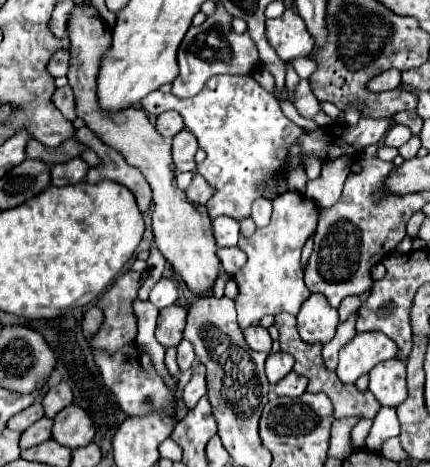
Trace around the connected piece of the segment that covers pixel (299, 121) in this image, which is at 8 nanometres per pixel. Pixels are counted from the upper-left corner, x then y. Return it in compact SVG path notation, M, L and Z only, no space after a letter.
M285 98L285 100L281 100L281 110L283 110L283 114L285 114L291 122L295 122L297 126L305 126L305 128L315 128L315 126L317 126L315 122L311 122L311 120L307 120L307 118L303 118L287 98Z

